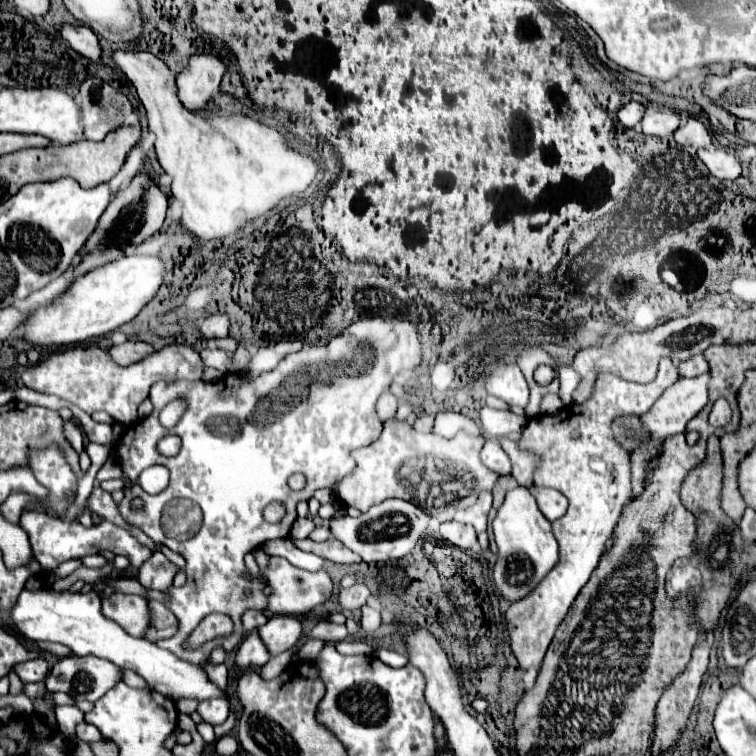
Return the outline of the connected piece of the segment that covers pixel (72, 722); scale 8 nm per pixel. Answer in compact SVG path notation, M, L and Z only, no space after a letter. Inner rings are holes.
M56 706L56 718L60 724L60 732L72 738L76 726L84 720L84 714L76 706Z

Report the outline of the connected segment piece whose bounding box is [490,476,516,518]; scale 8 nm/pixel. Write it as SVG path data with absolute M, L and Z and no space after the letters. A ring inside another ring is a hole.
M510 476L510 478L500 478L498 482L496 482L496 486L494 486L494 508L492 508L492 512L490 512L490 518L494 518L494 514L496 514L496 510L500 508L500 504L502 504L502 500L504 500L504 494L510 490L510 488L514 488L516 486L516 482L514 482L514 478Z

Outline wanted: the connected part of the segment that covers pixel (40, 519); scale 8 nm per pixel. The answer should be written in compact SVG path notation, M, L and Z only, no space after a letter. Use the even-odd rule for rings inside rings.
M26 510L20 516L20 526L28 532L34 556L36 556L42 571L46 573L52 572L50 570L54 570L58 564L62 564L66 560L100 552L102 550L100 546L106 546L100 542L106 542L108 534L112 534L112 538L114 538L114 526L108 520L102 520L102 522L104 522L102 528L100 526L84 528L80 522L64 522L64 520L60 520L48 512L38 512L38 510Z

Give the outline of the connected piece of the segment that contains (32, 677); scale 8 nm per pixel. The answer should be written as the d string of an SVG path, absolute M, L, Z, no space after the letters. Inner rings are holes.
M36 658L36 660L16 664L14 670L16 670L16 674L20 676L22 682L40 682L40 680L46 678L50 666L48 666L48 662L44 658Z

